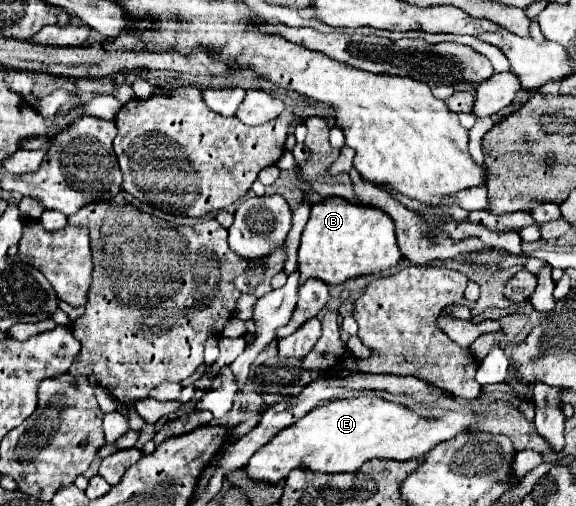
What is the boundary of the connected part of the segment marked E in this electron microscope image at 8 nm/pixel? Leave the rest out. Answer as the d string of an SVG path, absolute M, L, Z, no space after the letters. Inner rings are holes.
M359 396L333 400L317 406L299 418L283 432L275 434L259 452L251 456L245 468L245 476L257 484L279 484L295 468L307 468L313 474L341 474L355 472L367 460L411 460L427 454L435 444L455 438L465 432L467 426L483 418L475 412L449 412L441 420L423 420L409 408L387 402L377 396Z

